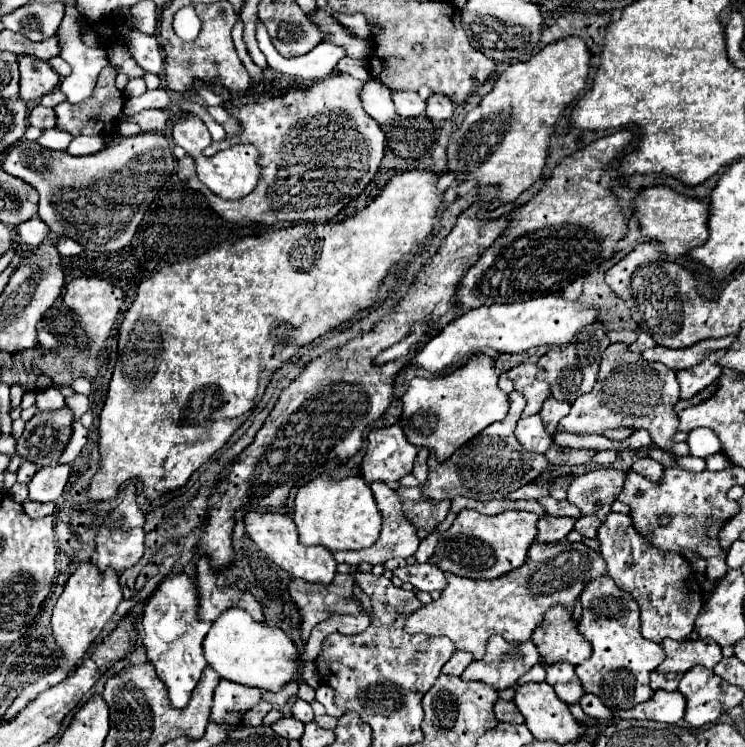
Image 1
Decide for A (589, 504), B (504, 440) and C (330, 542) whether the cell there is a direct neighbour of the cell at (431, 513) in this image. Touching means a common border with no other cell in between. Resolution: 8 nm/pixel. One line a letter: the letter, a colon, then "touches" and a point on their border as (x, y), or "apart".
A: apart
B: touches (431, 497)
C: apart

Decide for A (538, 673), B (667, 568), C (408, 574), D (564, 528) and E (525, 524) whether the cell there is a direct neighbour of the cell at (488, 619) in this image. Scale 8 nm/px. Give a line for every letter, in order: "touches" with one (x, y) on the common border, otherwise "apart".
A: apart
B: touches (604, 560)
C: touches (446, 581)
D: touches (550, 542)
E: touches (494, 577)

